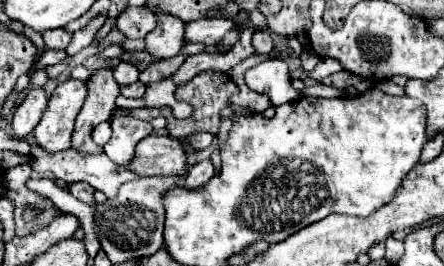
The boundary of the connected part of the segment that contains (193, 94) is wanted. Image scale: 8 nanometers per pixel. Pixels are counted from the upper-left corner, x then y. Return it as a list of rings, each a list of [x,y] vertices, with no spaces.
[[[204,71],[190,81],[178,85],[176,99],[188,101],[194,107],[192,117],[184,119],[184,135],[196,135],[208,131],[218,133],[220,109],[228,105],[228,97],[236,95],[236,83],[222,71]]]

